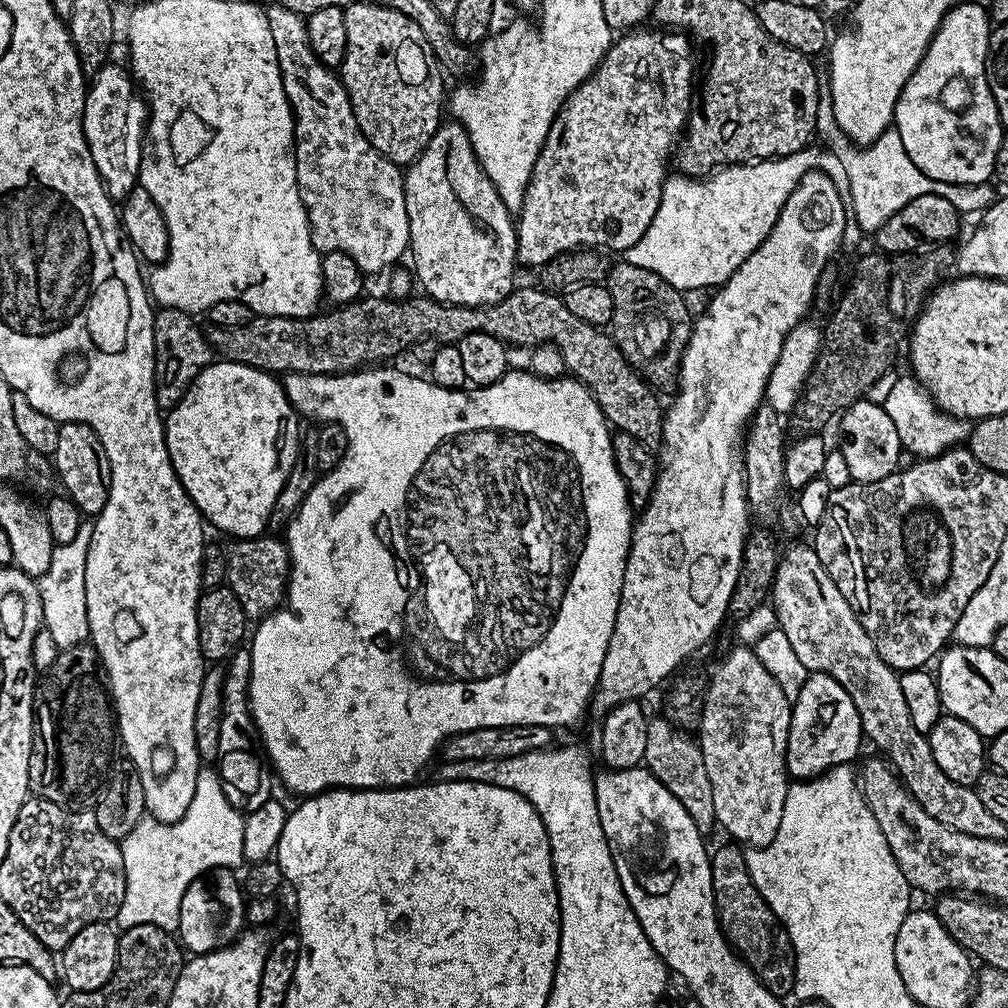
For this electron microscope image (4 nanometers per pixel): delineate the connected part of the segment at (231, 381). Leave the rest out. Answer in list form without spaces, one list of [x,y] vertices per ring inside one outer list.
[[[220,358],[211,364],[207,364],[201,370],[198,378],[194,378],[194,382],[186,390],[184,397],[163,417],[163,421],[166,450],[170,454],[170,462],[174,466],[176,477],[182,482],[186,494],[192,499],[192,503],[196,505],[196,509],[200,512],[201,517],[211,527],[213,524],[218,531],[229,532],[232,538],[259,537],[269,527],[268,515],[272,513],[274,498],[278,498],[278,490],[282,490],[282,482],[286,482],[286,474],[290,474],[290,466],[294,466],[296,450],[302,443],[302,431],[300,432],[299,424],[301,421],[298,419],[296,409],[292,407],[292,404],[286,398],[283,383],[273,373],[263,372],[245,364],[230,362]]]

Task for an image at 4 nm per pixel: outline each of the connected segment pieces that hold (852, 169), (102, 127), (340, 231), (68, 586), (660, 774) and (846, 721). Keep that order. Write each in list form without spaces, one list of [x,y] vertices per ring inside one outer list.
[[[822,102],[816,115],[816,132],[829,140],[831,151],[846,166],[848,179],[847,195],[850,197],[850,216],[861,233],[874,234],[893,216],[906,206],[906,202],[914,202],[914,198],[922,198],[922,194],[947,195],[950,206],[954,206],[961,214],[968,212],[983,213],[992,207],[991,183],[986,184],[947,184],[931,180],[914,162],[910,162],[910,154],[906,154],[906,146],[902,146],[902,138],[895,130],[883,132],[871,141],[869,148],[855,148],[853,141],[845,136],[836,126],[836,111],[831,103]]]
[[[115,62],[105,64],[87,85],[84,98],[84,137],[104,190],[116,202],[123,201],[137,187],[140,149],[148,119],[145,97],[138,91],[133,77],[125,72]]]
[[[279,2],[267,5],[266,11],[270,34],[274,38],[274,54],[278,54],[282,86],[286,90],[288,105],[292,107],[292,119],[296,122],[296,181],[308,215],[312,246],[321,254],[348,254],[350,258],[354,258],[354,262],[358,262],[360,271],[365,274],[383,273],[391,269],[399,261],[396,259],[403,252],[405,255],[410,248],[401,169],[390,163],[381,152],[374,150],[372,143],[362,134],[348,92],[339,75],[310,50],[307,19],[294,10],[286,10],[286,6]]]
[[[81,523],[78,535],[65,544],[53,547],[50,570],[39,577],[40,601],[44,615],[43,627],[54,638],[57,649],[73,648],[89,639],[86,610],[86,554],[90,550],[92,524]]]
[[[663,718],[649,719],[644,764],[652,771],[653,781],[666,786],[666,790],[670,790],[670,794],[674,794],[674,798],[678,798],[678,802],[686,806],[686,814],[694,818],[694,826],[698,826],[700,832],[708,834],[711,833],[711,828],[717,827],[714,790],[710,790],[710,774],[706,774],[706,762],[702,758],[699,743],[689,733],[675,728]]]
[[[814,672],[802,686],[798,698],[792,704],[792,721],[788,731],[788,774],[797,781],[815,778],[829,768],[837,768],[840,764],[848,764],[860,752],[860,740],[865,739],[864,727],[860,724],[860,715],[856,709],[856,701],[834,679],[829,672]]]

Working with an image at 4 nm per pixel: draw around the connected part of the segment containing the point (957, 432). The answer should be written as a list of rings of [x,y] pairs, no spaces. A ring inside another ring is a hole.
[[[915,375],[900,376],[888,388],[888,397],[882,400],[894,430],[898,430],[901,449],[913,452],[913,457],[940,456],[949,448],[963,445],[966,440],[966,424],[961,417],[950,416],[940,411],[936,401],[928,395]],[[965,427],[965,428],[964,428]]]

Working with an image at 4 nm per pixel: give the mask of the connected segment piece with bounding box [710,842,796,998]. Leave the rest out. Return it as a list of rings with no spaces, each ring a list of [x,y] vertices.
[[[727,843],[710,856],[712,893],[716,896],[720,927],[740,959],[752,967],[752,973],[774,995],[787,997],[787,992],[791,993],[796,987],[796,951],[791,938],[774,910],[770,910],[762,894],[752,885],[745,849],[739,843]]]

